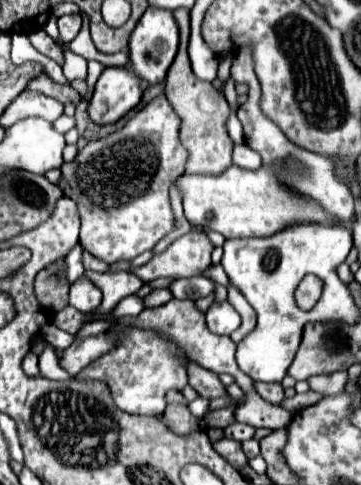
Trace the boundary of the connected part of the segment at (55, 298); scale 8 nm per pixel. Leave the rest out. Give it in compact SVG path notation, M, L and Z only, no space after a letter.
M58 258L50 266L42 268L36 276L34 288L36 288L38 302L48 310L58 312L68 306L70 284L68 284L68 278L64 272L66 272L66 262L64 262L64 258Z

